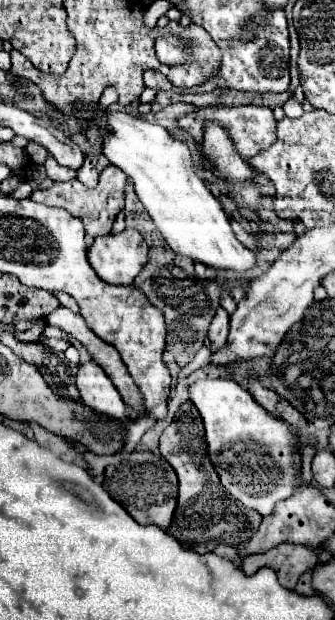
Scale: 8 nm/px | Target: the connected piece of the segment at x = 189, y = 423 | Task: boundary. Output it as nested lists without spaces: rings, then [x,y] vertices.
[[[184,403],[184,407],[180,409],[180,415],[174,415],[172,423],[162,431],[160,435],[160,455],[174,467],[178,481],[180,481],[180,491],[178,491],[178,507],[174,513],[174,521],[168,529],[168,533],[172,537],[176,537],[184,547],[194,549],[196,553],[208,553],[214,547],[226,543],[226,545],[238,545],[238,543],[248,543],[252,539],[252,535],[258,531],[260,523],[262,523],[262,515],[256,513],[254,509],[248,509],[244,505],[240,505],[240,501],[234,501],[228,491],[220,485],[218,475],[214,465],[208,459],[208,453],[204,449],[204,425],[202,419],[194,413],[196,409],[192,409],[192,403]]]

